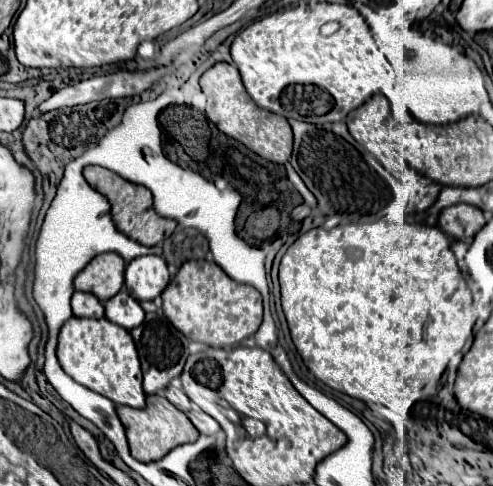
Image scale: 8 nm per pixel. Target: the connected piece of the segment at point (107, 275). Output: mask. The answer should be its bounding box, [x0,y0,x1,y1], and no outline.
[75,252,125,302]

